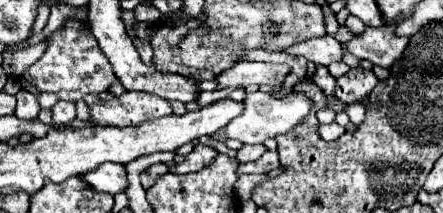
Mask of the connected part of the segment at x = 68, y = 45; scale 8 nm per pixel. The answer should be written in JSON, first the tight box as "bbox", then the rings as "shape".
{"bbox":[21,20,119,102],"shape":[[[69,20],[65,26],[45,36],[45,42],[45,54],[21,76],[23,82],[33,84],[39,92],[53,92],[59,100],[79,102],[85,96],[99,96],[103,92],[109,92],[109,88],[119,82],[95,36],[91,36],[85,20]]]}

